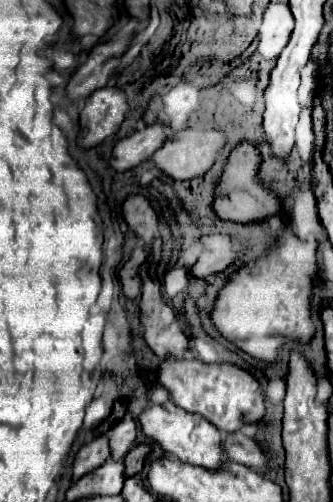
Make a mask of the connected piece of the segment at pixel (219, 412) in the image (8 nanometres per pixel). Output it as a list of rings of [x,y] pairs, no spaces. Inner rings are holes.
[[[167,356],[155,374],[157,382],[169,392],[171,400],[193,414],[205,416],[215,428],[223,434],[231,434],[239,430],[243,424],[261,424],[265,416],[265,398],[259,382],[245,370],[217,362],[205,364],[195,358],[173,358]]]

